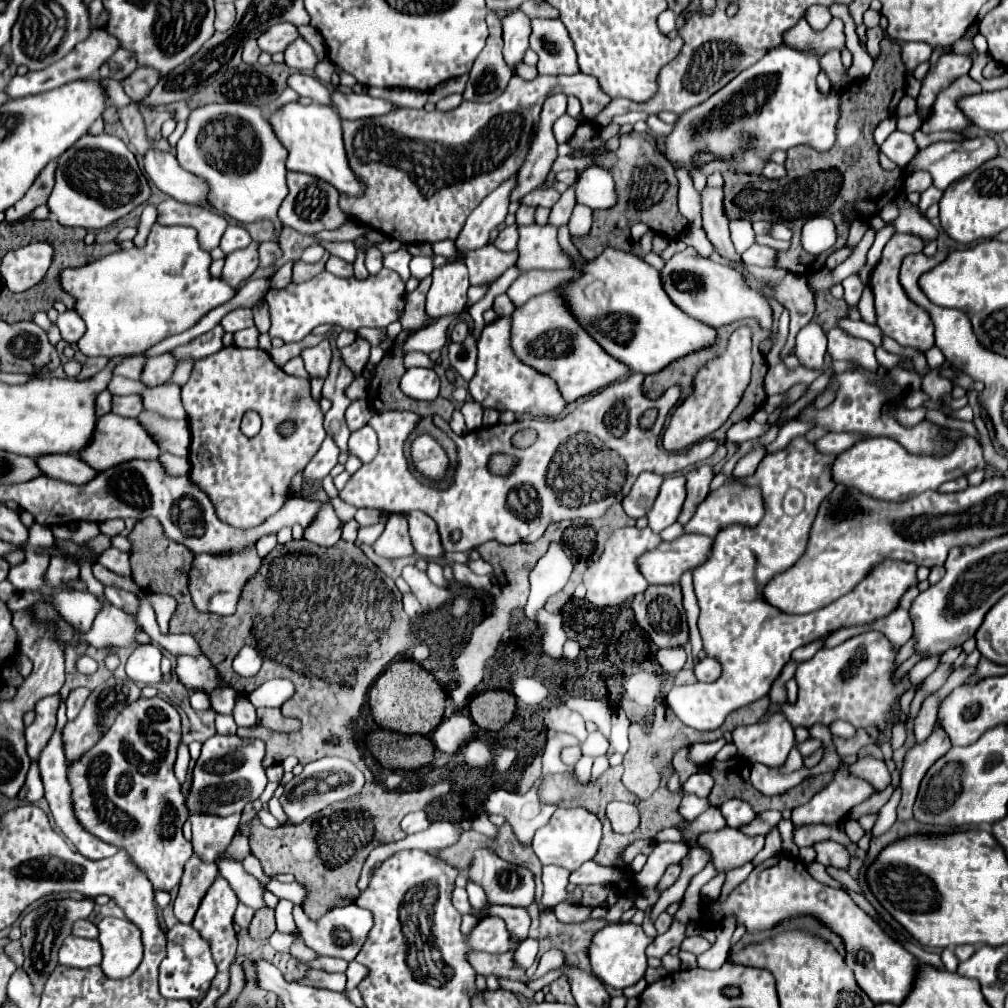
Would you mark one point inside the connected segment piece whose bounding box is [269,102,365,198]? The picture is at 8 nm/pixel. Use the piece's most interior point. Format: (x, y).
(312, 134)

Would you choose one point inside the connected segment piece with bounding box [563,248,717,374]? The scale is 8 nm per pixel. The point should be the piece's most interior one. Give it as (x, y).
(620, 301)

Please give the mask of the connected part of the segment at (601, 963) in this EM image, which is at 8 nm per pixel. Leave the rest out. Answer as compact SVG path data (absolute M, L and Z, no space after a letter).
M625 922L625 924L609 924L609 926L601 928L591 938L591 944L589 944L589 950L587 950L593 974L603 984L607 984L611 988L621 988L623 990L623 988L635 984L645 974L645 968L647 968L645 948L649 944L651 944L651 938L645 936L645 932L639 924Z

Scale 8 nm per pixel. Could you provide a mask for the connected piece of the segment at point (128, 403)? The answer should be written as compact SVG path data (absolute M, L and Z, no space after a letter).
M139 394L131 396L115 396L113 398L113 412L119 416L137 418L137 414L143 410L143 398Z

